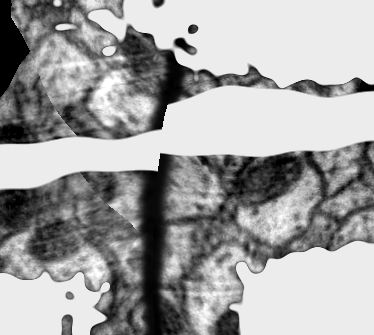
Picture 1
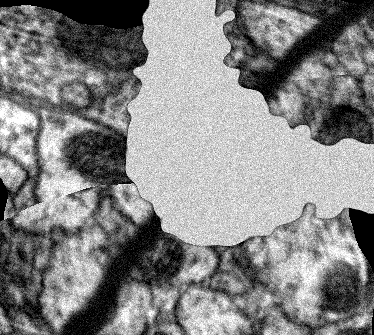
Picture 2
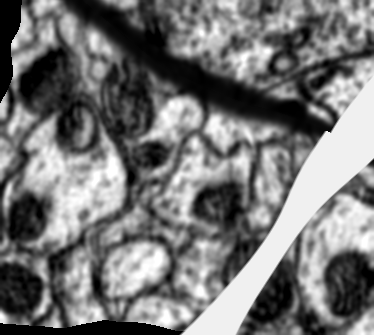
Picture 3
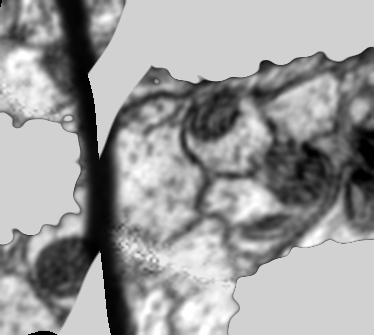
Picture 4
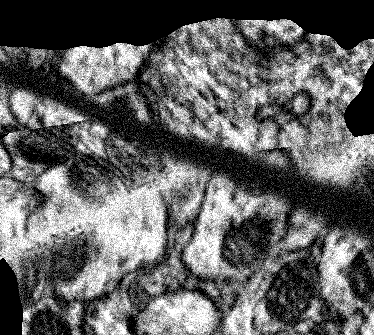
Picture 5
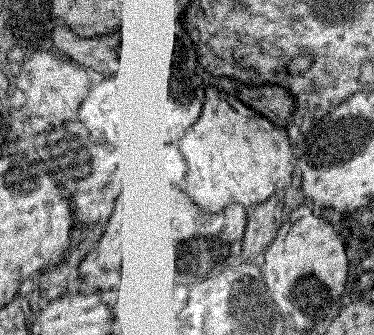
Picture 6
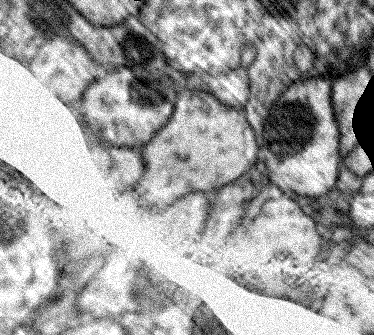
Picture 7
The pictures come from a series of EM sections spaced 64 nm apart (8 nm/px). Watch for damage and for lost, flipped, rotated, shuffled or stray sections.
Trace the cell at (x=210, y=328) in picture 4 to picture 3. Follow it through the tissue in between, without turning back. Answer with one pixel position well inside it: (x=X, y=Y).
(x=135, y=265)

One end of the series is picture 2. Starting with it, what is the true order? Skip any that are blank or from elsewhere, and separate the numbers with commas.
2, 7, 6, 1, 5, 3, 4

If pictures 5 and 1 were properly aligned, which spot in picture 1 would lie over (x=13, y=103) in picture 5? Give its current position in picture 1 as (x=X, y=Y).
(x=19, y=107)

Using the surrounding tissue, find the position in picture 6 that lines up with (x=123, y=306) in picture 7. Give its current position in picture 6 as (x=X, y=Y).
(x=111, y=284)

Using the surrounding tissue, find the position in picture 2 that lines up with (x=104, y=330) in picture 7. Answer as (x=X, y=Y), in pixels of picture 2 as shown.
(x=191, y=298)

